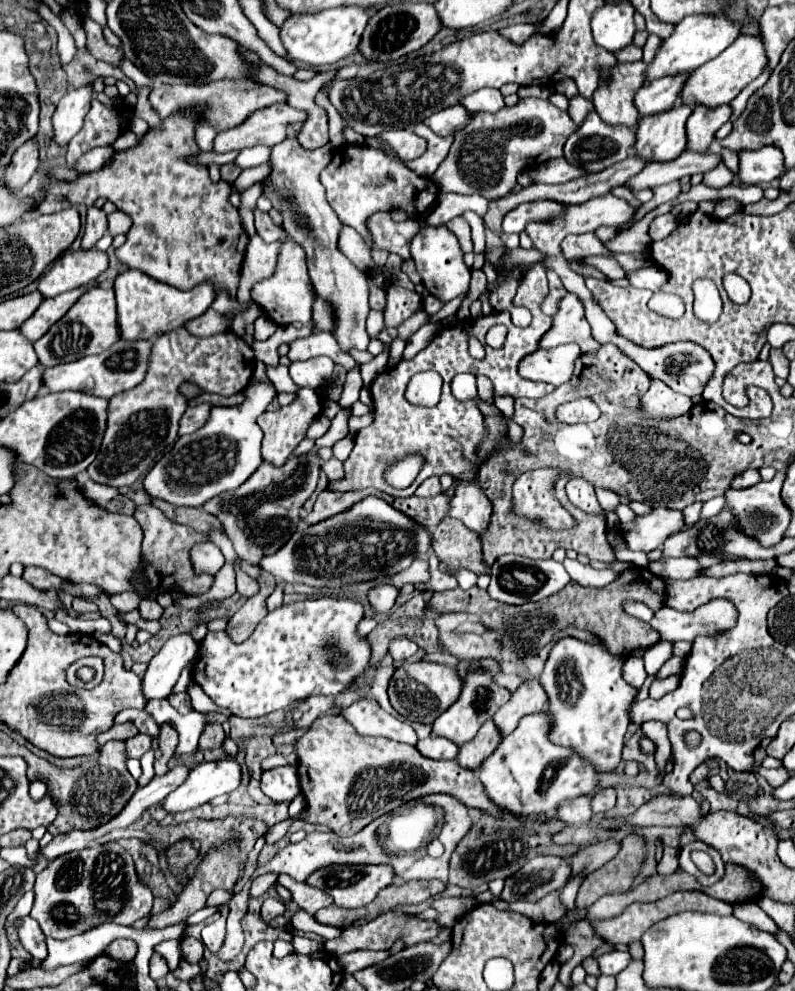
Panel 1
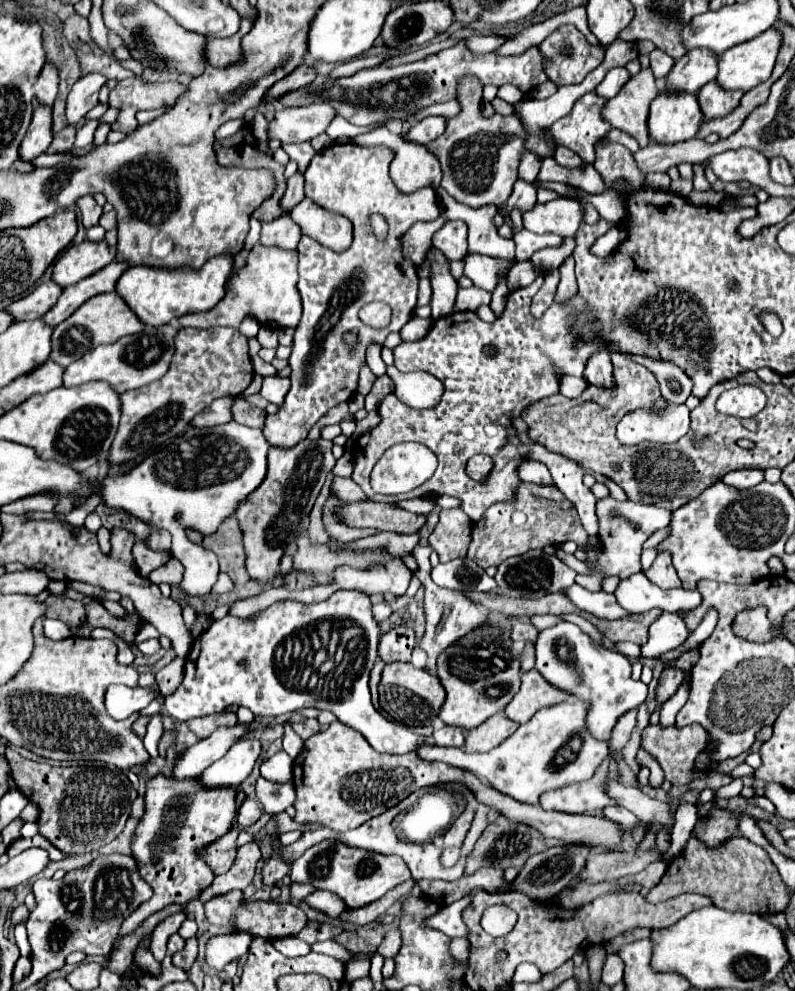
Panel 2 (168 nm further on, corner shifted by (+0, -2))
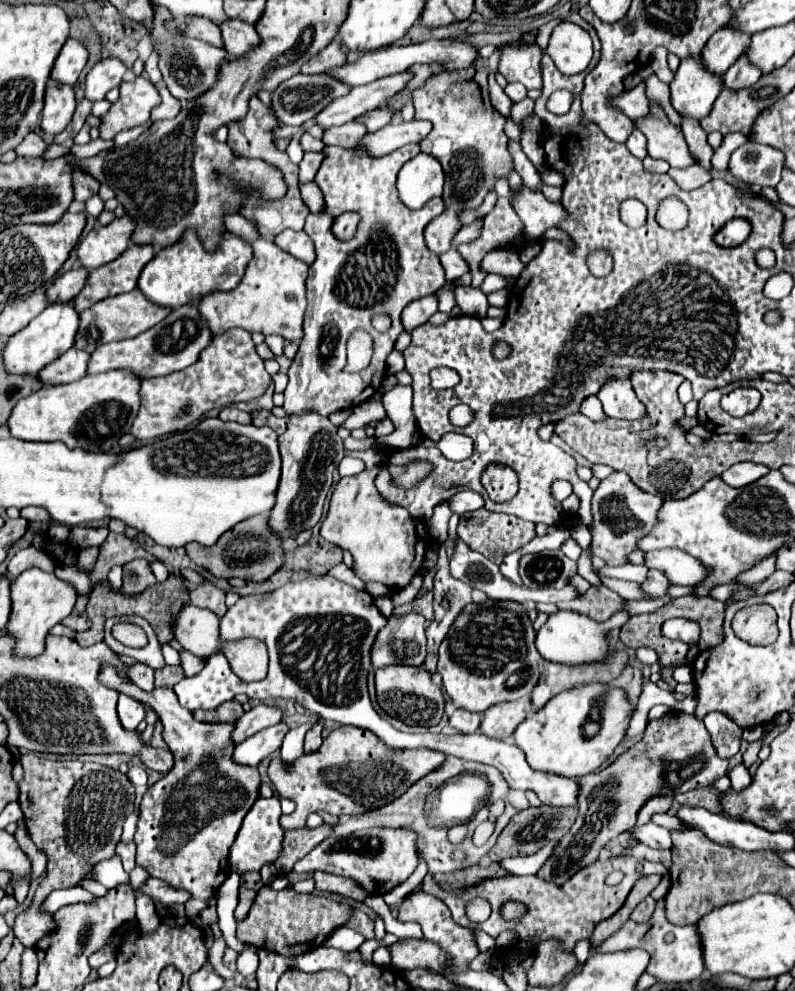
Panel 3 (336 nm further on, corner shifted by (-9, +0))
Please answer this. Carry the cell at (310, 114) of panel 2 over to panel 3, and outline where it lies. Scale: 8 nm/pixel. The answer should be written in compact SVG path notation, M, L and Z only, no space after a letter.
M402 72L402 74L378 78L364 86L354 86L350 90L350 94L336 98L330 106L326 106L316 116L316 122L322 128L330 128L330 126L346 124L346 122L354 120L356 116L362 116L376 108L382 108L382 106L386 106L386 102L390 98L394 98L398 92L402 92L406 88L410 78L412 78L410 72Z

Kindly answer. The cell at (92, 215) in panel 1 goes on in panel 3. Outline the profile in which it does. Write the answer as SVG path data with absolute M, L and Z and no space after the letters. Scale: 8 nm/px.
M74 164L74 198L84 202L92 194L98 194L98 188L100 188L100 182L90 178L90 174L84 174L84 170L78 164Z

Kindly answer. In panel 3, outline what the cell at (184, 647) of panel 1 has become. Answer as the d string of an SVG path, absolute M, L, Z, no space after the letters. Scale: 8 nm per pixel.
M124 694L118 698L118 718L126 730L136 730L136 726L144 720L144 712L142 702Z

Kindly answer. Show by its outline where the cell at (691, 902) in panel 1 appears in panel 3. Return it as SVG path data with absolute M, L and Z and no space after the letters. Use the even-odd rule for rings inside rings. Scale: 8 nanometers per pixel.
M610 856L608 860L596 860L592 862L592 866L586 866L582 870L578 870L568 882L564 884L554 884L554 882L546 882L538 876L502 876L502 878L486 878L482 882L478 882L476 886L470 886L464 890L464 894L460 896L454 896L450 892L446 892L440 884L436 884L436 880L432 878L432 874L428 872L422 880L422 890L440 898L452 912L452 918L462 924L462 926L468 926L468 928L478 928L478 930L484 930L486 934L490 936L498 936L500 932L504 930L516 930L518 934L518 940L532 940L532 944L536 946L538 942L546 940L546 938L556 938L556 940L562 940L568 948L574 948L574 944L582 938L590 938L592 936L592 930L594 926L600 922L600 920L606 920L608 916L612 916L626 900L628 892L632 890L634 882L642 876L642 874L654 874L656 872L656 864L654 862L642 862L638 864L636 858L632 856ZM614 870L620 870L624 872L624 878L620 884L616 886L606 886L606 876ZM472 898L486 898L492 906L492 914L486 922L482 924L472 924L468 918L466 918L466 912L464 912L464 906L468 900ZM506 902L520 902L524 904L528 910L524 914L522 920L518 922L510 922L510 920L504 920L502 914L500 914L500 908L506 904Z

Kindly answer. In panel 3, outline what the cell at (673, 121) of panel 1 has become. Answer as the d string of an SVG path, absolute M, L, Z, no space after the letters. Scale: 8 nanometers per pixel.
M684 58L674 74L670 90L672 106L678 114L702 120L710 114L722 90L722 76L710 72L700 58Z

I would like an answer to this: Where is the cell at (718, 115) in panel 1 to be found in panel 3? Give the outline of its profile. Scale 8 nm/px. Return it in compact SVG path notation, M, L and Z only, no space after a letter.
M740 56L724 74L724 86L728 86L730 90L740 90L740 88L748 88L752 84L756 84L760 80L762 72L756 66L750 66L750 60L746 56Z

